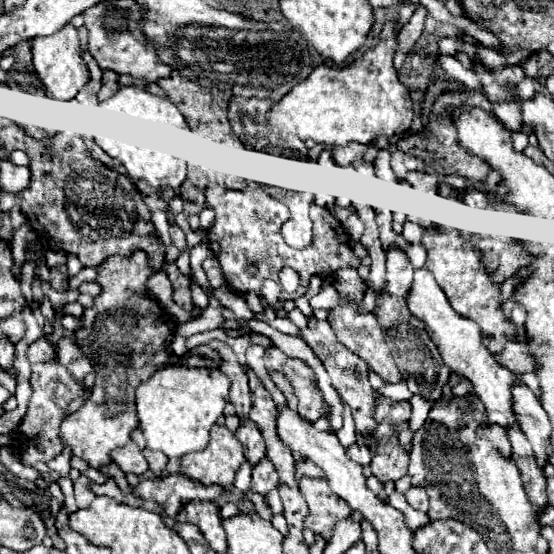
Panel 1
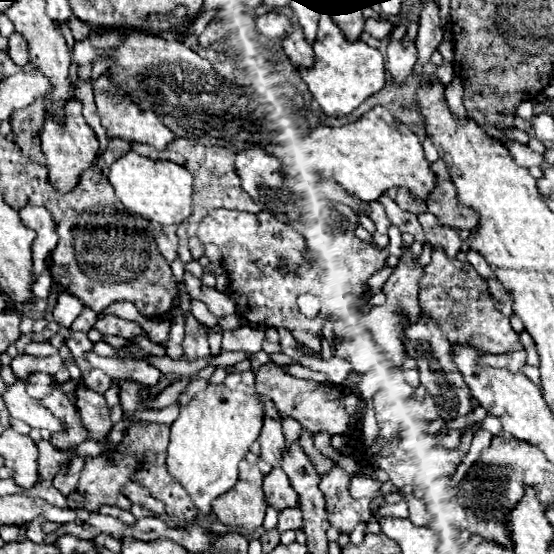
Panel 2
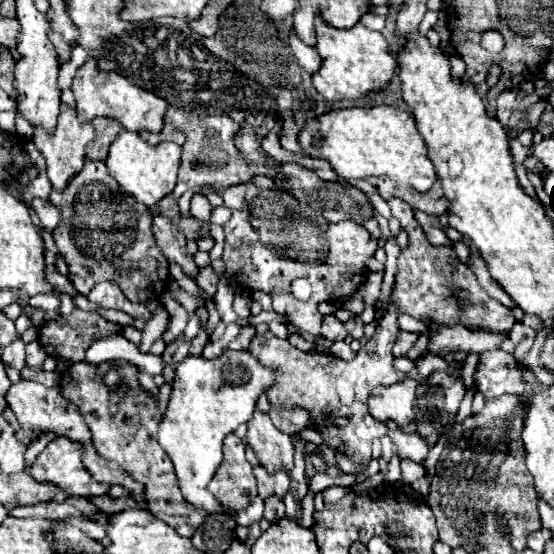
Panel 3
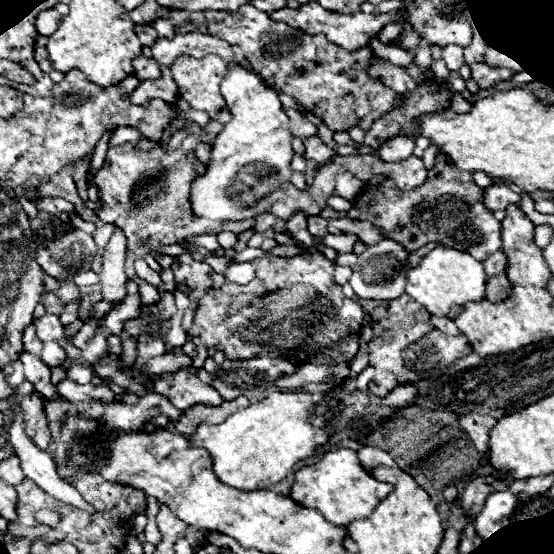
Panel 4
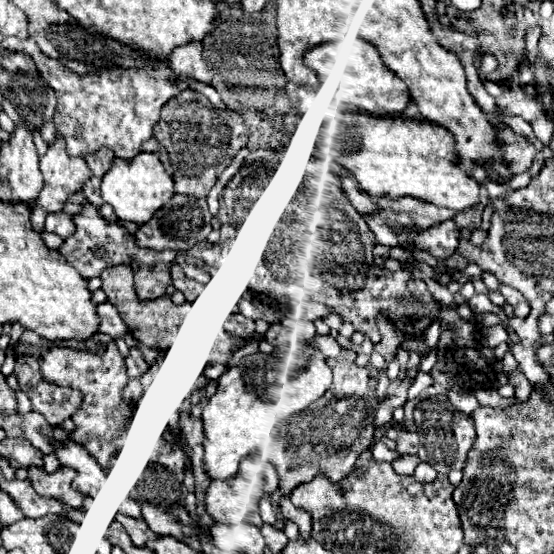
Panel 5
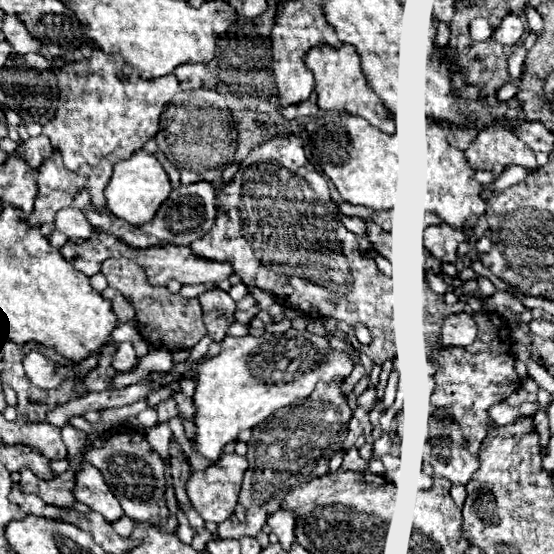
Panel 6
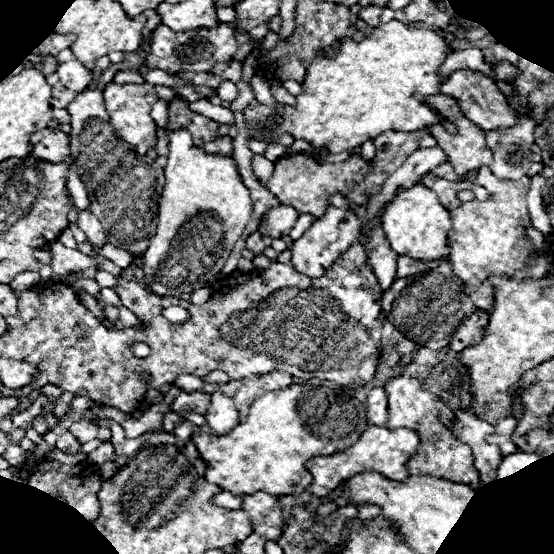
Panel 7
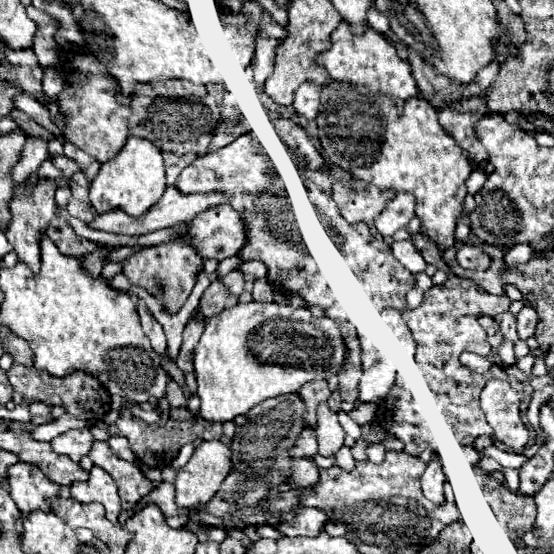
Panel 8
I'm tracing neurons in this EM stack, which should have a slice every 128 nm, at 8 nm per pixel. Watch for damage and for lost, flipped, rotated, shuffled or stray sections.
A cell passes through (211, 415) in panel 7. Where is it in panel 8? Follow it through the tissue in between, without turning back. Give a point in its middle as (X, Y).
(398, 215)

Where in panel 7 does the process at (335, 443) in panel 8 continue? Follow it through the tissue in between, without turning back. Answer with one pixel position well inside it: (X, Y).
(119, 258)

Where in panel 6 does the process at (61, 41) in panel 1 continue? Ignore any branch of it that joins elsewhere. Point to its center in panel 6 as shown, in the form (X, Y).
(57, 187)

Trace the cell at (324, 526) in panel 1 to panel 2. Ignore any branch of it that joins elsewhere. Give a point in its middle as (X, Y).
(345, 513)

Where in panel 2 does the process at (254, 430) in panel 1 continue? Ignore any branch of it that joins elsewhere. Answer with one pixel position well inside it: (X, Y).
(277, 490)

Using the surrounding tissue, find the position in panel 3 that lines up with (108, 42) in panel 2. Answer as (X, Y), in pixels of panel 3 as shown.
(99, 14)

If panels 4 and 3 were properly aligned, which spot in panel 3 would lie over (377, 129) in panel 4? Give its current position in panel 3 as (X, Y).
(113, 340)

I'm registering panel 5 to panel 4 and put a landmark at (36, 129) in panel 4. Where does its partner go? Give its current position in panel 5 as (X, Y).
(398, 535)

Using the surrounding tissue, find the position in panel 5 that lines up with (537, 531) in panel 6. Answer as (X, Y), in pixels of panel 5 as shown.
(542, 528)

